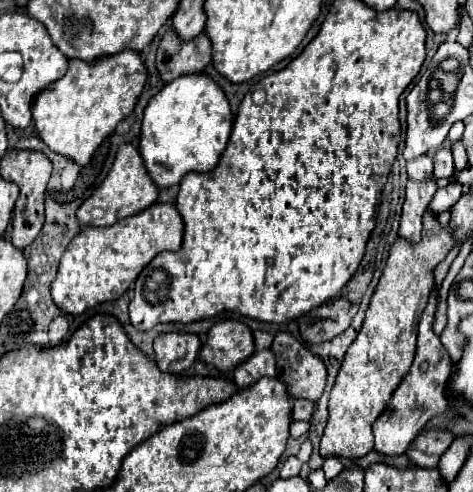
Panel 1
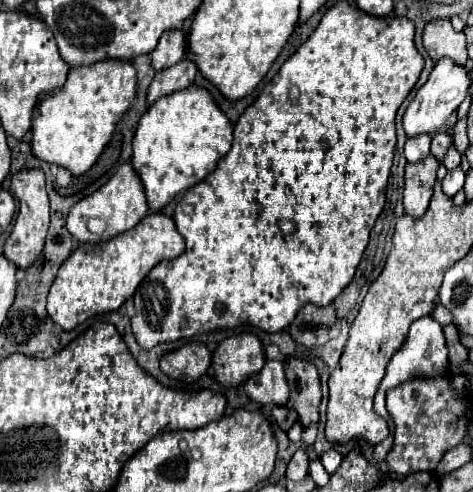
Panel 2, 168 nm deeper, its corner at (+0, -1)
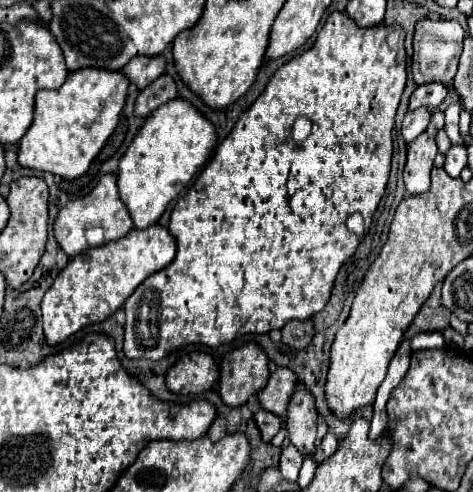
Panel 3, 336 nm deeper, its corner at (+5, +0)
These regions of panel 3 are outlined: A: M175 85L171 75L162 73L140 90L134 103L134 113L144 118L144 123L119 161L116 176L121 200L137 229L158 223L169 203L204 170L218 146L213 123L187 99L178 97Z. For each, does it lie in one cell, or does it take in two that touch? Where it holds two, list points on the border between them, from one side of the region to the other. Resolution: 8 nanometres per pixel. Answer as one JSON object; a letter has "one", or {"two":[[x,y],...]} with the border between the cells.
{"A":{"two":[[177,96],[164,102],[144,118]]}}

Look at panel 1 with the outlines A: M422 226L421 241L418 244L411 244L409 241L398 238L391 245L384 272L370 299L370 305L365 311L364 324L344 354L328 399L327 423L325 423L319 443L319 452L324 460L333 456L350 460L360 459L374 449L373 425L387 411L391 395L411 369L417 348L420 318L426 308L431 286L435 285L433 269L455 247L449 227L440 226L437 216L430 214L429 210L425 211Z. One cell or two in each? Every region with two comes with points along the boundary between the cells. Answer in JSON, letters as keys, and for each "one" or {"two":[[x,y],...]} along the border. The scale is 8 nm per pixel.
{"A":"one"}

